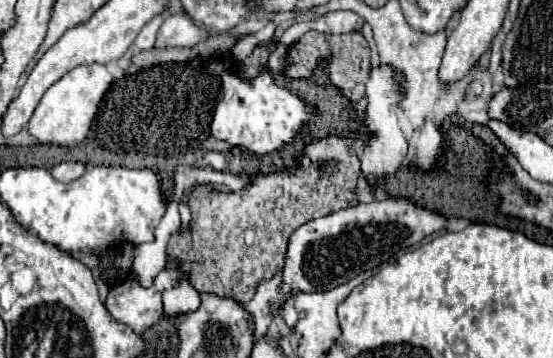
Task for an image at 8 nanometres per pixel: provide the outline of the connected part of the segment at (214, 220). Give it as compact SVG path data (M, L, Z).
M333 135L307 145L299 169L279 171L273 175L257 175L255 183L239 193L221 193L205 185L199 185L193 189L187 203L191 209L191 223L185 231L177 231L171 235L167 243L167 255L179 263L181 271L189 277L191 285L199 293L205 291L217 297L231 297L241 303L247 303L253 299L263 281L269 281L275 273L283 271L287 243L293 231L297 231L307 221L331 215L355 201L359 173L361 165L355 153L355 143L351 139L341 139Z

